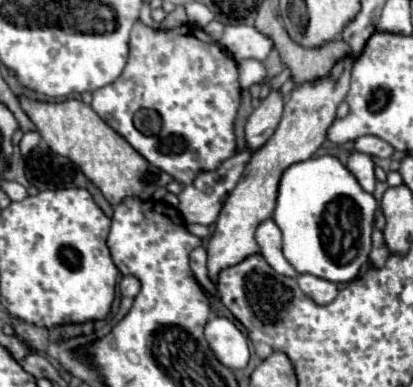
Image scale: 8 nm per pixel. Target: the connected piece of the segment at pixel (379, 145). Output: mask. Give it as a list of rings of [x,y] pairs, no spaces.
[[[375,135],[359,137],[359,139],[355,141],[355,149],[361,151],[361,153],[367,153],[367,155],[371,155],[371,157],[381,157],[381,159],[391,157],[393,151],[395,151],[387,141],[379,139],[379,137],[375,137]]]

